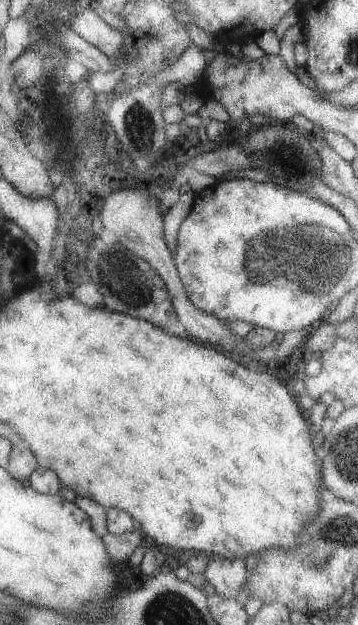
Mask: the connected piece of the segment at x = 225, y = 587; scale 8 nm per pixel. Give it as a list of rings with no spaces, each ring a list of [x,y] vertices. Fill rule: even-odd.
[[[216,558],[209,562],[205,572],[208,583],[214,588],[215,594],[225,598],[238,598],[244,580],[246,580],[246,566],[244,560],[238,558]]]

